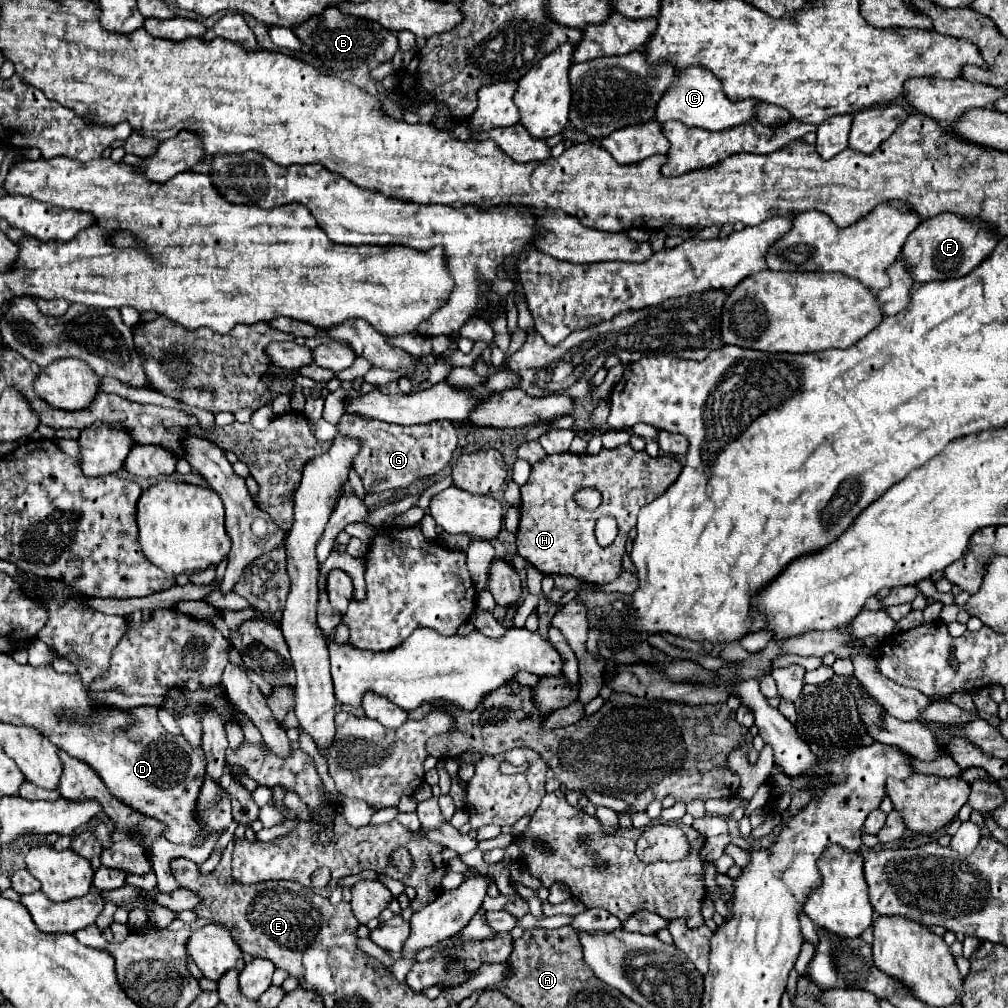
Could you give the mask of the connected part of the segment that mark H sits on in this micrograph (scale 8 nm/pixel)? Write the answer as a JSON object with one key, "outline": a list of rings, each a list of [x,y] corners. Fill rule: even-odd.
{"outline":[[[630,446],[614,450],[600,450],[600,454],[552,454],[532,466],[528,482],[522,490],[522,520],[516,534],[518,554],[538,568],[542,574],[566,574],[590,584],[608,584],[618,578],[622,570],[622,556],[626,552],[628,532],[636,526],[638,510],[658,496],[680,476],[682,466],[668,456],[650,458],[646,452],[634,452]],[[582,488],[596,488],[602,492],[602,504],[594,512],[586,512],[574,502],[574,492]],[[610,514],[618,520],[616,540],[602,548],[594,536],[594,522],[598,516]]]}

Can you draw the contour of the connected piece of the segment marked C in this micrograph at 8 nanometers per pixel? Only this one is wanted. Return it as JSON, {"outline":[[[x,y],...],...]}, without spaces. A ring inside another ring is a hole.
{"outline":[[[690,66],[688,70],[676,72],[676,80],[668,86],[668,90],[662,94],[658,106],[656,106],[656,120],[660,124],[676,120],[686,126],[698,126],[698,128],[708,128],[708,130],[726,130],[738,124],[746,124],[748,120],[756,118],[754,108],[756,100],[742,100],[742,102],[732,102],[726,98],[722,84],[716,76],[710,76],[712,72],[700,66]]]}

